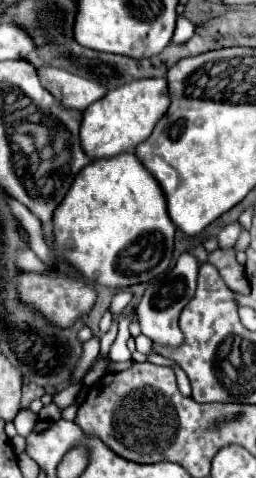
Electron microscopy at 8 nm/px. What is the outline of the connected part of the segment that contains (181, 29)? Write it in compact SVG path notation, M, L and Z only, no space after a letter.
M178 16L172 42L174 42L174 44L182 44L182 42L190 40L190 38L192 38L192 34L194 34L194 24L192 24L190 20L186 20L184 16Z

